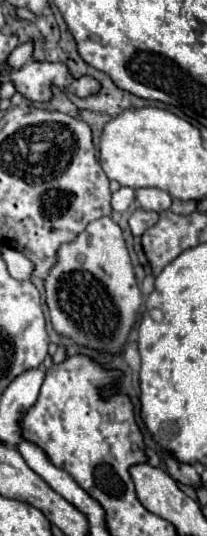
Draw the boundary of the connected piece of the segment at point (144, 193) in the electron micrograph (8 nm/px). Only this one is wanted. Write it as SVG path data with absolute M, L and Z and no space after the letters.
M138 188L136 200L142 210L154 210L154 212L164 212L172 204L170 194L166 194L164 190L158 190L158 188Z

